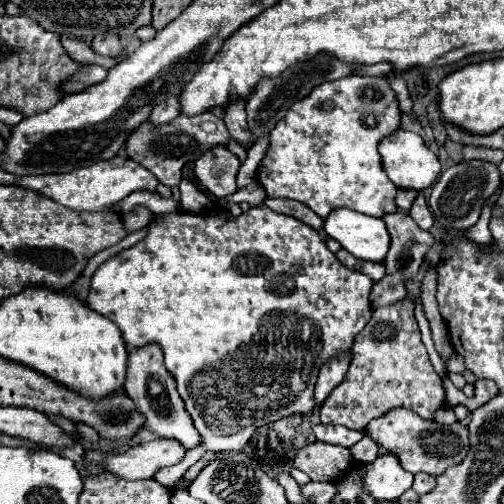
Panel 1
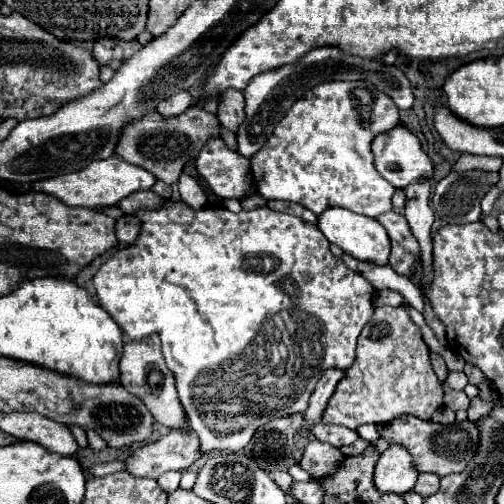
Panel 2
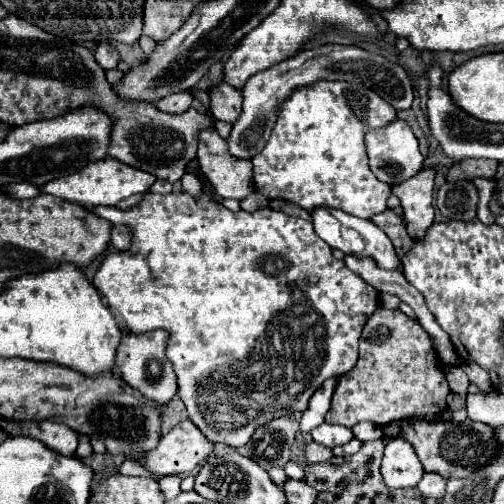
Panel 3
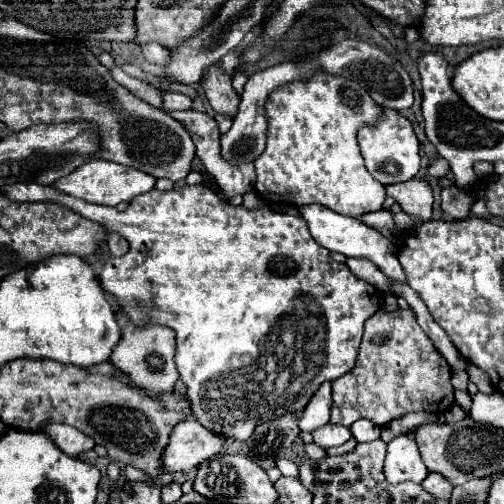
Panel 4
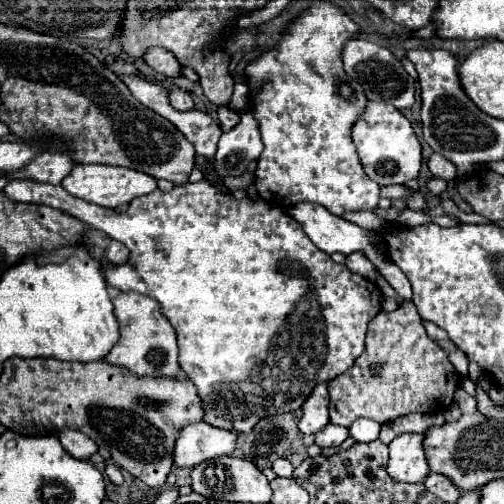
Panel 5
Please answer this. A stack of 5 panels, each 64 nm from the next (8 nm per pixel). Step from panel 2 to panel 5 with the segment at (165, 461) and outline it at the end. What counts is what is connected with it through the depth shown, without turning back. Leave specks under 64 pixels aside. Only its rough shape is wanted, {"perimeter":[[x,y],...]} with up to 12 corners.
{"perimeter":[[204,422],[180,430],[174,466],[232,454],[236,434]]}

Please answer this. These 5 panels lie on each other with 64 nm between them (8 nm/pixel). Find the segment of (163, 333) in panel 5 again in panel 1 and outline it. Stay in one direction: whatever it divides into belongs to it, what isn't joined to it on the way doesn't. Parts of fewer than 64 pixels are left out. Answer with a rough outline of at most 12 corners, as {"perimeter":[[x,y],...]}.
{"perimeter":[[158,344],[130,348],[124,390],[158,438],[200,446]]}

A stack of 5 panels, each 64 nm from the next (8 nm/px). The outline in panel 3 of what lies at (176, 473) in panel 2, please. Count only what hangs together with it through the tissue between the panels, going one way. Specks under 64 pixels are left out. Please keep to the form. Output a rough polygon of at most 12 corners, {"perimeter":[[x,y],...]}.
{"perimeter":[[180,476],[158,480],[168,500],[180,492]]}

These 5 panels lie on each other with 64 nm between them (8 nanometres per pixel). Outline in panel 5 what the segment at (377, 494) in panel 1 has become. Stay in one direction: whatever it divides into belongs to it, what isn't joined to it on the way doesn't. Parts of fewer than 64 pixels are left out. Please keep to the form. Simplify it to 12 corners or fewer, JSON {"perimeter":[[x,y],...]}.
{"perimeter":[[422,434],[390,442],[388,474],[396,482],[424,482],[430,468]]}

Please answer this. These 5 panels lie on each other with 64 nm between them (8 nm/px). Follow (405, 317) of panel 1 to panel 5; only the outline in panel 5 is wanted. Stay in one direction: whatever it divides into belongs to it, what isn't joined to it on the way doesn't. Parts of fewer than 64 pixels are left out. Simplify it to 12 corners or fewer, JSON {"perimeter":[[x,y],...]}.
{"perimeter":[[416,306],[378,312],[328,382],[330,422],[452,404],[460,374]]}

